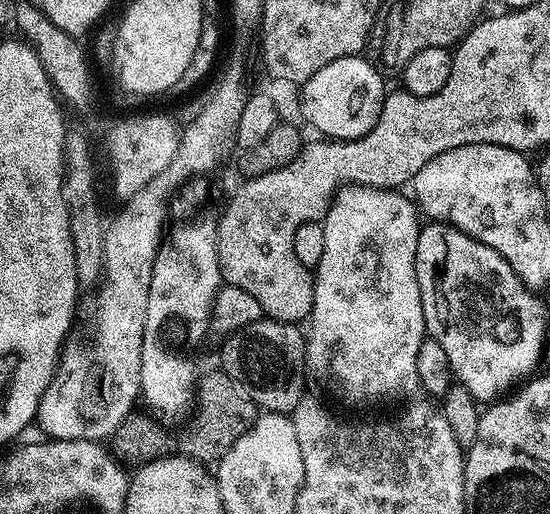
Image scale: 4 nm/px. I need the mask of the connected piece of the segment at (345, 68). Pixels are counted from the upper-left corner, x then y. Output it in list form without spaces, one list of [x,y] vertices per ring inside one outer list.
[[[366,56],[342,57],[317,71],[309,80],[302,82],[303,89],[303,117],[316,129],[316,134],[327,139],[336,141],[355,141],[363,137],[375,126],[377,119],[383,110],[383,89],[384,74]]]

